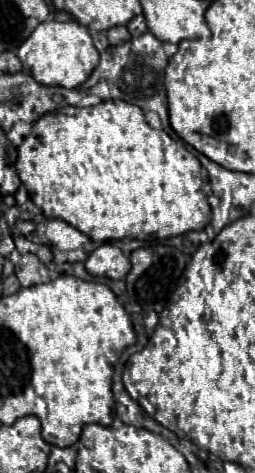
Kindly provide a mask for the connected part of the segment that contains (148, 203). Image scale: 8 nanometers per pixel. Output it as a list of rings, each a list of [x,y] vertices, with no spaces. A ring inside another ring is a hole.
[[[110,99],[110,101],[102,101],[96,107],[62,107],[58,111],[46,113],[44,117],[40,117],[34,125],[32,125],[32,133],[24,139],[24,143],[18,147],[18,161],[16,161],[16,171],[22,179],[22,185],[28,189],[30,199],[42,209],[46,219],[62,219],[66,223],[70,223],[72,227],[80,229],[84,235],[88,235],[92,241],[118,241],[118,239],[148,239],[152,233],[158,233],[158,239],[166,239],[166,237],[176,237],[188,231],[202,231],[210,221],[212,221],[212,211],[206,195],[202,193],[202,166],[200,161],[184,147],[182,141],[172,139],[165,131],[152,129],[140,107],[130,105],[126,101],[120,99]]]

